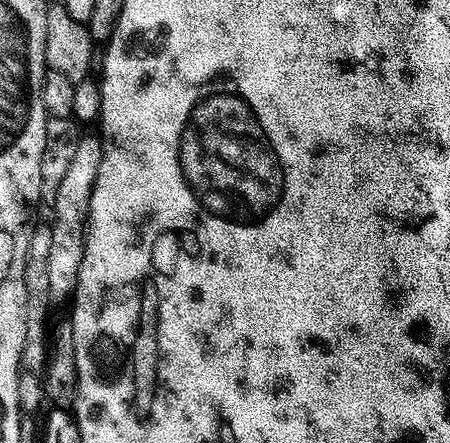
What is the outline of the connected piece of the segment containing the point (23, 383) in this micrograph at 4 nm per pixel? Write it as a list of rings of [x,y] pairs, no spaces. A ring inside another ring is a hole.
[[[44,224],[44,226],[33,229],[33,232],[29,235],[26,266],[23,268],[23,281],[26,282],[27,294],[27,298],[24,300],[24,313],[27,318],[26,338],[22,348],[22,357],[19,359],[18,398],[20,411],[25,415],[34,413],[46,400],[42,382],[48,357],[46,320],[50,302],[52,302],[52,295],[49,290],[49,254],[52,237],[52,229],[49,225]]]

